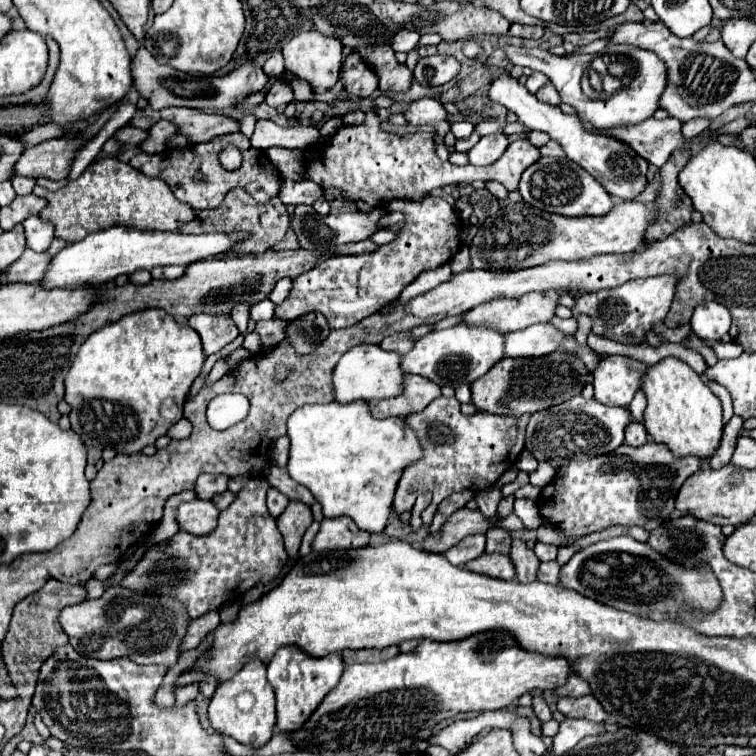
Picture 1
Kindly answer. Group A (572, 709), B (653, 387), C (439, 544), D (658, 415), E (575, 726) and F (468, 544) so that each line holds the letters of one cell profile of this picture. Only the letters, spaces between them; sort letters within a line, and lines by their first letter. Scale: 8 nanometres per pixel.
A
B D
C
E
F

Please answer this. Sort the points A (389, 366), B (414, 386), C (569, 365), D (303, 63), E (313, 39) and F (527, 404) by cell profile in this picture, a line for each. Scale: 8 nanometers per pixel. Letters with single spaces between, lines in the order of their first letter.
A
B
C F
D E

